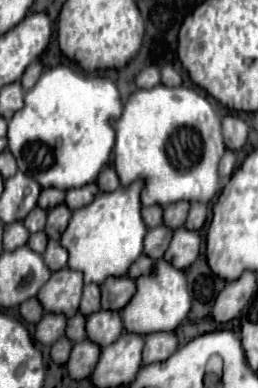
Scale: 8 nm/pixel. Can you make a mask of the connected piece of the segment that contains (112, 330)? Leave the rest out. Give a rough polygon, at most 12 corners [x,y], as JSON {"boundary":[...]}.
{"boundary":[[96,311],[86,323],[88,339],[114,343],[124,325],[118,311]]}

